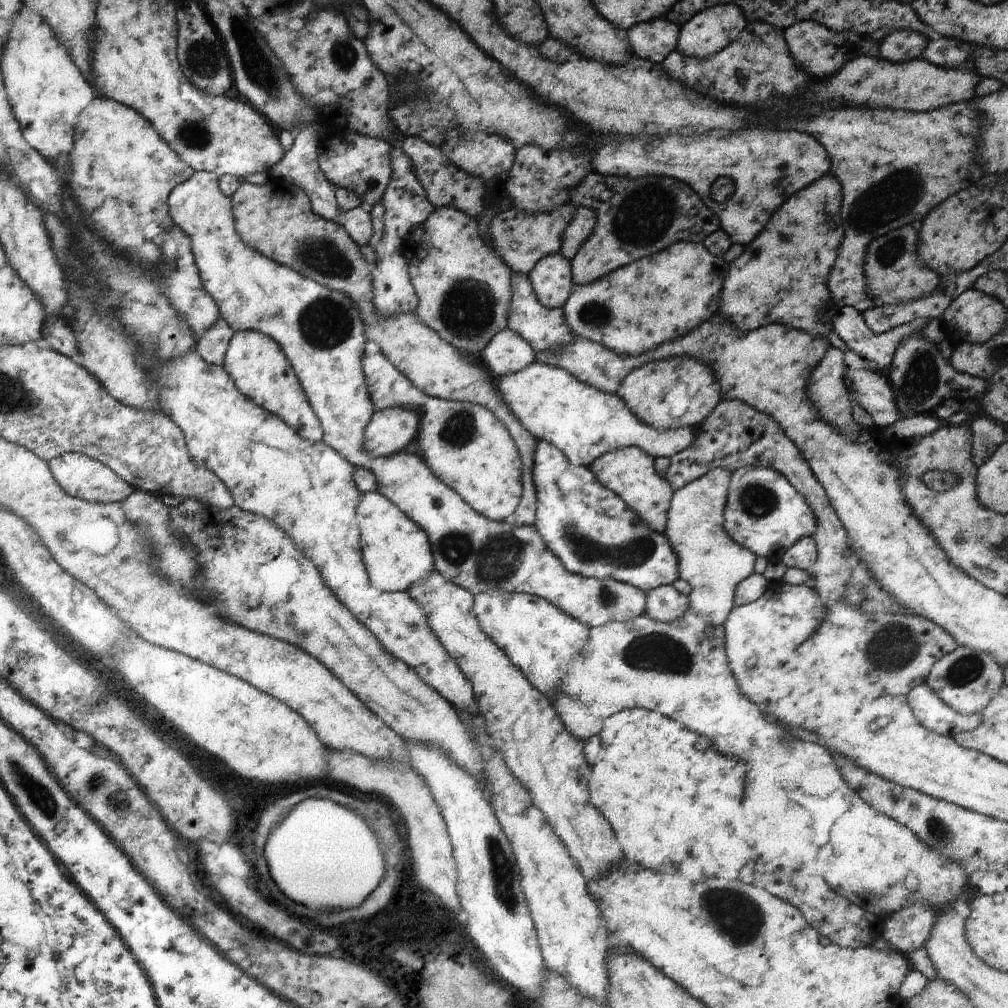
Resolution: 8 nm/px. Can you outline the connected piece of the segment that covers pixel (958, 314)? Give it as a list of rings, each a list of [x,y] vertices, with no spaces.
[[[971,288],[961,292],[949,307],[943,310],[939,321],[944,340],[957,346],[960,343],[983,344],[985,340],[1003,330],[1003,326],[1007,323],[1005,316],[1006,309],[999,300]]]

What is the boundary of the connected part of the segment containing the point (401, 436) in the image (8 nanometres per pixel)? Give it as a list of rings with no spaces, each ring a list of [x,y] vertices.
[[[401,407],[376,409],[365,427],[363,448],[372,457],[399,452],[416,438],[418,424],[419,417],[413,410]]]

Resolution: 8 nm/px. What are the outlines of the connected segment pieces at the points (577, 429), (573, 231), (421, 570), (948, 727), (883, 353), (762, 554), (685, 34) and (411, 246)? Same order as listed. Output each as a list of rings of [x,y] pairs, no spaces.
[[[533,363],[507,376],[493,376],[497,392],[511,414],[536,440],[547,441],[558,448],[569,464],[588,467],[598,456],[623,447],[637,447],[654,460],[671,458],[691,448],[693,427],[655,430],[635,418],[615,394],[601,392],[574,380],[569,372]]]
[[[575,207],[571,214],[571,220],[567,222],[567,226],[563,230],[558,254],[571,261],[579,246],[589,238],[595,222],[593,210]]]
[[[377,491],[360,494],[355,516],[358,518],[358,545],[369,584],[381,592],[405,591],[415,581],[433,571],[429,539],[390,500]]]
[[[926,683],[915,686],[904,696],[921,726],[934,734],[953,737],[955,734],[975,730],[981,724],[981,714],[959,714],[939,700]]]
[[[848,305],[837,310],[832,319],[833,332],[845,343],[848,350],[863,360],[874,362],[881,372],[891,364],[897,344],[907,336],[921,332],[922,327],[906,323],[887,332],[874,334],[865,325],[861,313]]]
[[[742,467],[730,473],[722,516],[725,534],[742,548],[753,552],[756,558],[765,558],[770,564],[778,563],[785,550],[791,548],[799,538],[811,537],[815,532],[815,516],[803,496],[781,474],[768,467]]]
[[[726,3],[705,8],[679,27],[675,51],[681,52],[683,56],[708,58],[726,48],[733,40],[738,40],[739,32],[746,26],[747,20],[735,4]]]
[[[451,206],[435,207],[427,219],[403,239],[403,258],[407,262],[409,282],[418,301],[415,316],[456,350],[473,356],[480,355],[489,340],[506,329],[513,272],[498,256],[493,256],[488,243],[479,238],[476,220]]]

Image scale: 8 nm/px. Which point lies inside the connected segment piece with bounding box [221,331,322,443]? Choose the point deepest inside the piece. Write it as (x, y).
(253, 362)

